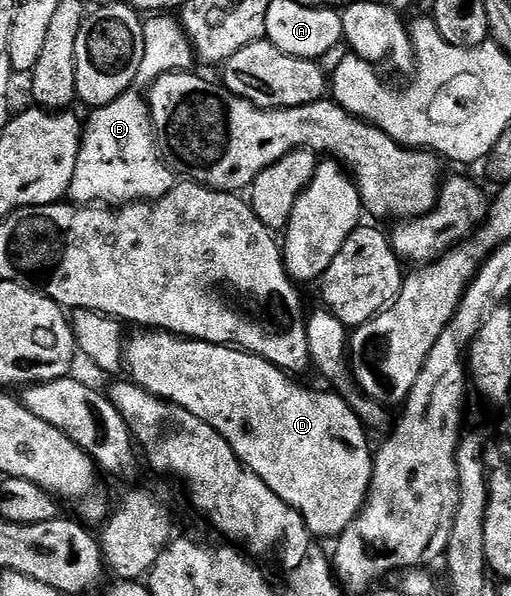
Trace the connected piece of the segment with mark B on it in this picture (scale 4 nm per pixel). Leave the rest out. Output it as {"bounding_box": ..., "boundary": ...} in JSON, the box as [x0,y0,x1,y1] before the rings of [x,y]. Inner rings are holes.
{"bounding_box":[67,91,174,207],"boundary":[[[137,91],[127,92],[88,115],[89,121],[87,117],[83,125],[75,175],[69,184],[67,197],[70,202],[120,207],[152,203],[173,190],[174,170],[159,152],[153,122],[149,119],[149,107],[142,94],[140,97]]]}

